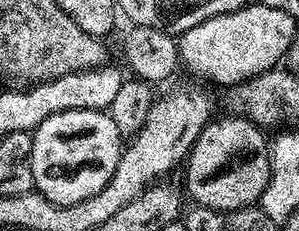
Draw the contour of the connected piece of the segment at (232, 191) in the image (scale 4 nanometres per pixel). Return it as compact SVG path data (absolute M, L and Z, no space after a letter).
M242 117L226 118L212 118L185 158L188 193L198 206L214 211L256 206L271 180L269 139L263 136L264 128Z

